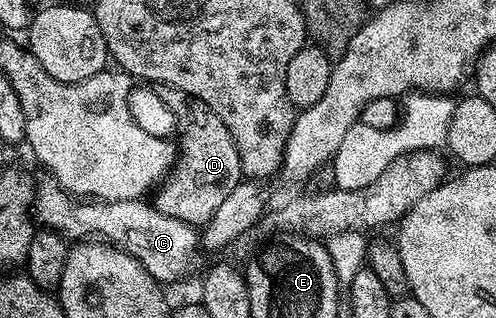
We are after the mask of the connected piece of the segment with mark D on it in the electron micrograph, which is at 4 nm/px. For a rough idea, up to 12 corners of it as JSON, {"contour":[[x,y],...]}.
{"contour":[[161,86],[180,118],[163,215],[200,229],[242,182],[222,117]]}

